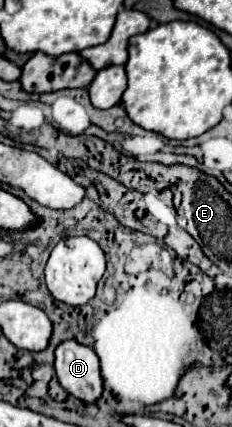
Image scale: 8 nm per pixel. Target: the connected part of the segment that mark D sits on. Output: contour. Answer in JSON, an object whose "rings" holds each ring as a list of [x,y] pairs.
{"rings":[[[63,341],[55,349],[55,371],[61,387],[83,403],[97,403],[103,395],[99,357],[77,341]]]}

